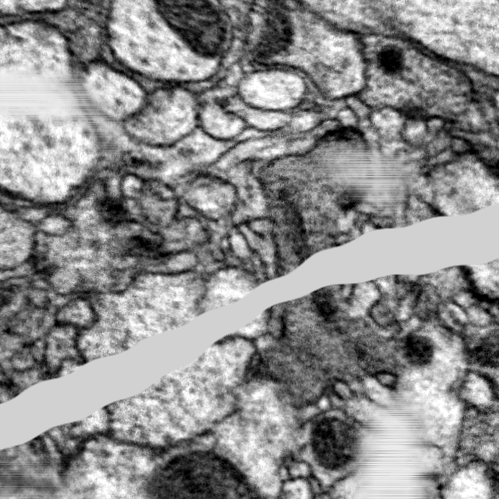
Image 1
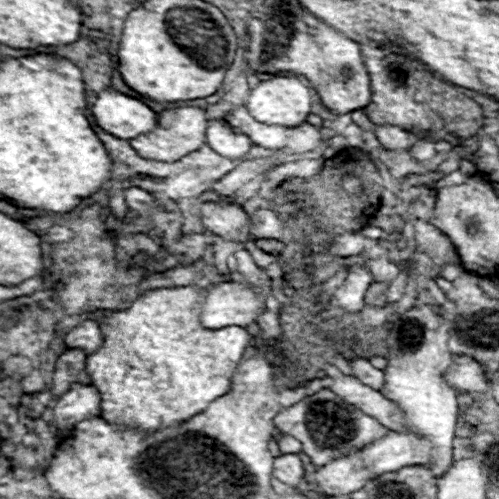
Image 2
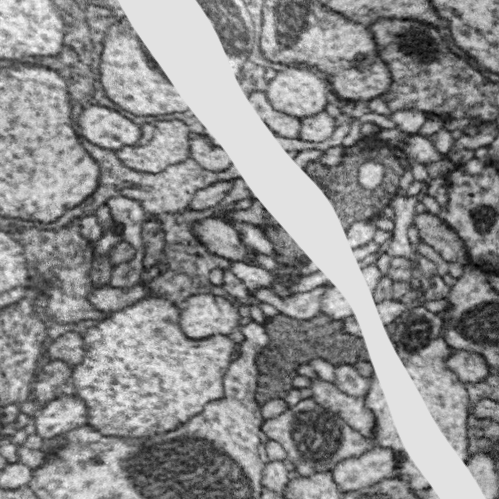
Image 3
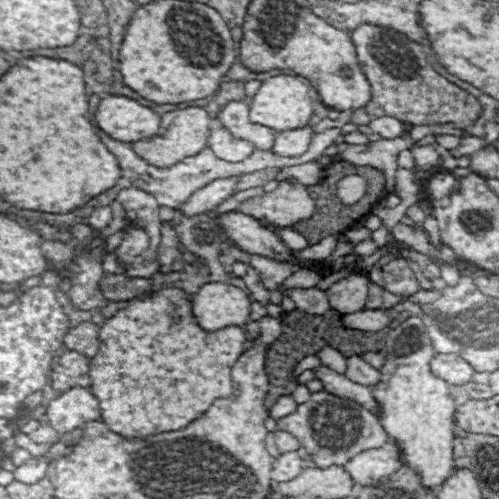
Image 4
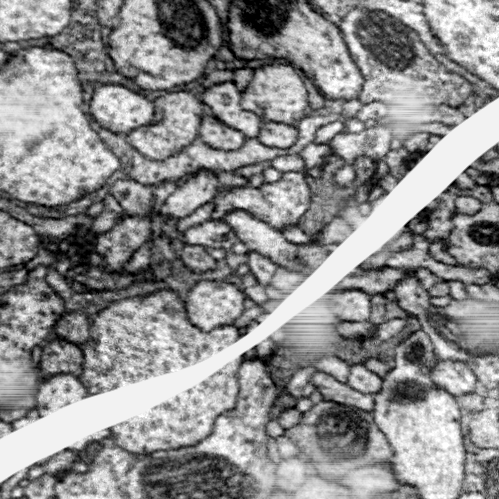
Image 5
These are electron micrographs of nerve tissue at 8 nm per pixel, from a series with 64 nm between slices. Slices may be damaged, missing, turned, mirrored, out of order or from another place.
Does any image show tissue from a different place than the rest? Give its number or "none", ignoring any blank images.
none

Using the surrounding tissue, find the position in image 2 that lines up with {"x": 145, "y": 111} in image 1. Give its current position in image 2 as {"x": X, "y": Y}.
{"x": 152, "y": 129}

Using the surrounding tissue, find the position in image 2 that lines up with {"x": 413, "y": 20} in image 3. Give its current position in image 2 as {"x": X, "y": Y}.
{"x": 391, "y": 34}

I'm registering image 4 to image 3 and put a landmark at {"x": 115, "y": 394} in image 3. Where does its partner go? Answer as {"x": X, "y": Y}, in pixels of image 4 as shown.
{"x": 126, "y": 387}

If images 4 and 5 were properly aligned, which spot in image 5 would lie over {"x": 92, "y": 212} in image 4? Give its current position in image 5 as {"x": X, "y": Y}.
{"x": 86, "y": 204}

